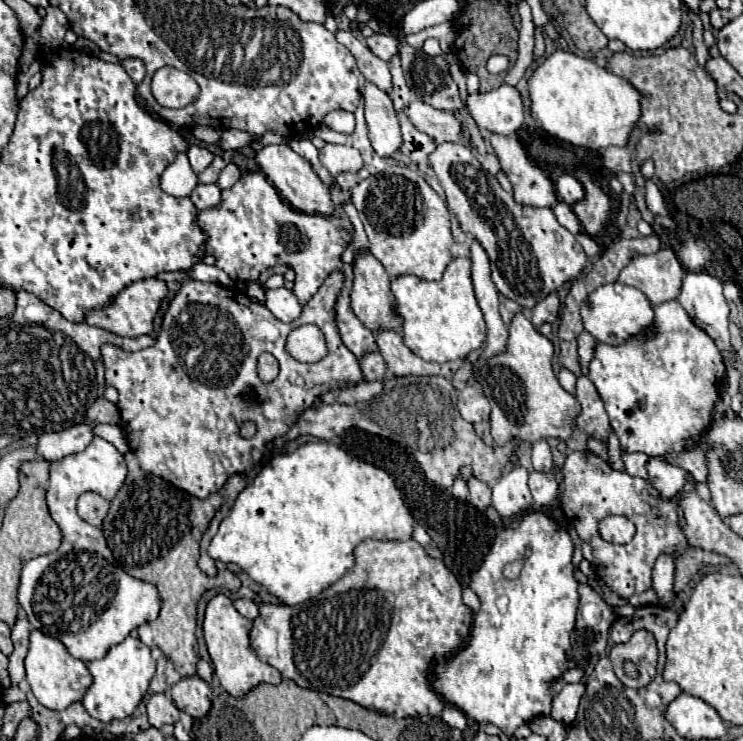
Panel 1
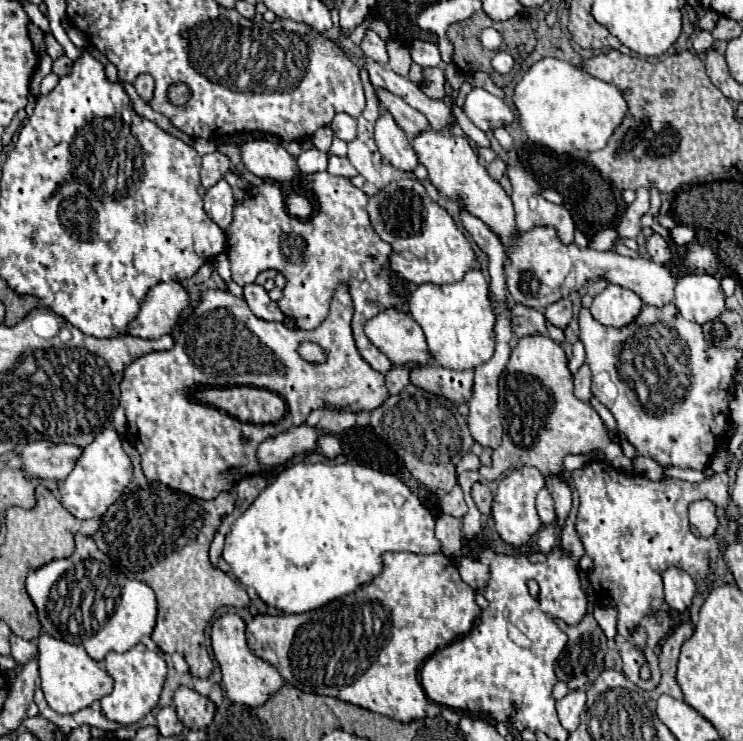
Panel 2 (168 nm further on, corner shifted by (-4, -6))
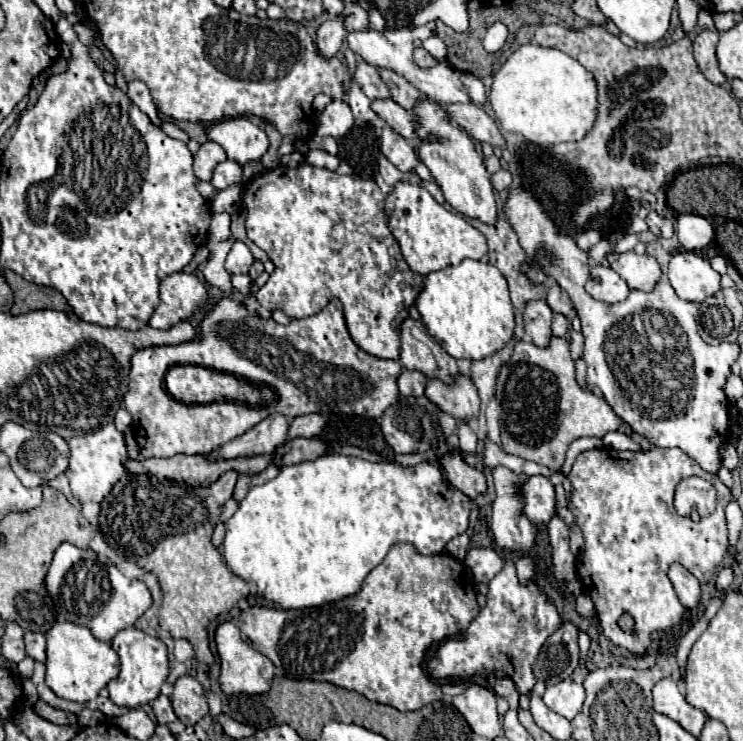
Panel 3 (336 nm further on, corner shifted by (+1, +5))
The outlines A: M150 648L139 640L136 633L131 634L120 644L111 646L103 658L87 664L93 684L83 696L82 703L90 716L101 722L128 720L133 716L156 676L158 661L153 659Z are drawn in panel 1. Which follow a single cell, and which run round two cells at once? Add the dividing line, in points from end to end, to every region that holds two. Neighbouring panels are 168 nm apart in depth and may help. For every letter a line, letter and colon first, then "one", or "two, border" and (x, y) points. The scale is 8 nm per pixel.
A: one

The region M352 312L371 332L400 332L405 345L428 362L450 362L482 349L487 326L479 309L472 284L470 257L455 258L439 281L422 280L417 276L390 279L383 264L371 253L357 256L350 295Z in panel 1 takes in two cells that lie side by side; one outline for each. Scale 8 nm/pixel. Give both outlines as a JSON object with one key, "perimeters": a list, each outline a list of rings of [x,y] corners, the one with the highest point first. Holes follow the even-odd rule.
{"perimeters":[[[[365,253],[355,258],[354,281],[350,295],[352,312],[368,330],[375,334],[382,330],[402,331],[403,318],[395,311],[396,298],[392,294],[391,281],[383,264],[373,254]]],[[[470,257],[451,261],[439,281],[422,280],[413,275],[399,276],[392,279],[391,290],[396,298],[395,311],[403,318],[401,337],[419,358],[444,364],[482,349],[487,326],[472,284]]]]}

